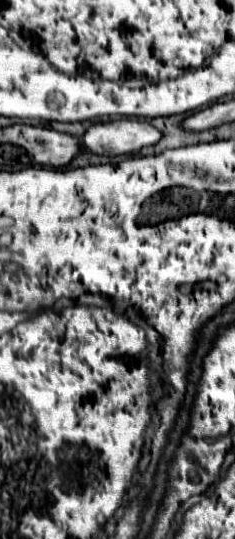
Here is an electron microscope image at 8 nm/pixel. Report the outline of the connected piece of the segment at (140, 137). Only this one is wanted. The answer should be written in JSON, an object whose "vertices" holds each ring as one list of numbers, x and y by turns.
{"vertices":[[110,120,92,124,82,136,82,144,102,156,122,156,152,146,162,138,160,130,142,120]]}

